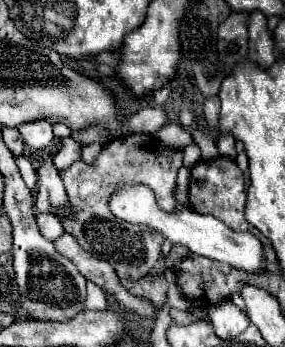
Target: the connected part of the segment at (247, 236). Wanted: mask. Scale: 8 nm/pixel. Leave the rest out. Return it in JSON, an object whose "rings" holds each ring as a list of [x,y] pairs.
{"rings":[[[139,183],[117,185],[115,191],[111,193],[109,209],[117,219],[133,223],[133,225],[147,225],[155,229],[157,233],[161,233],[165,239],[169,239],[173,245],[183,245],[195,255],[203,255],[207,259],[229,263],[249,273],[261,273],[263,269],[263,249],[261,249],[261,243],[251,233],[237,233],[225,227],[213,215],[199,215],[199,213],[193,213],[189,207],[183,207],[181,211],[165,213],[157,205],[153,191],[147,185],[139,185]]]}

